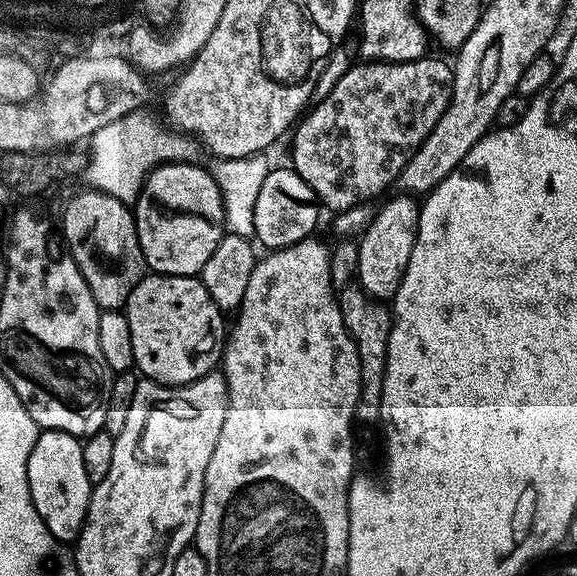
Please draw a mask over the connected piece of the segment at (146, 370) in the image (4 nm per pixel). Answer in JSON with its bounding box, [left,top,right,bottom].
[123,272,227,387]

